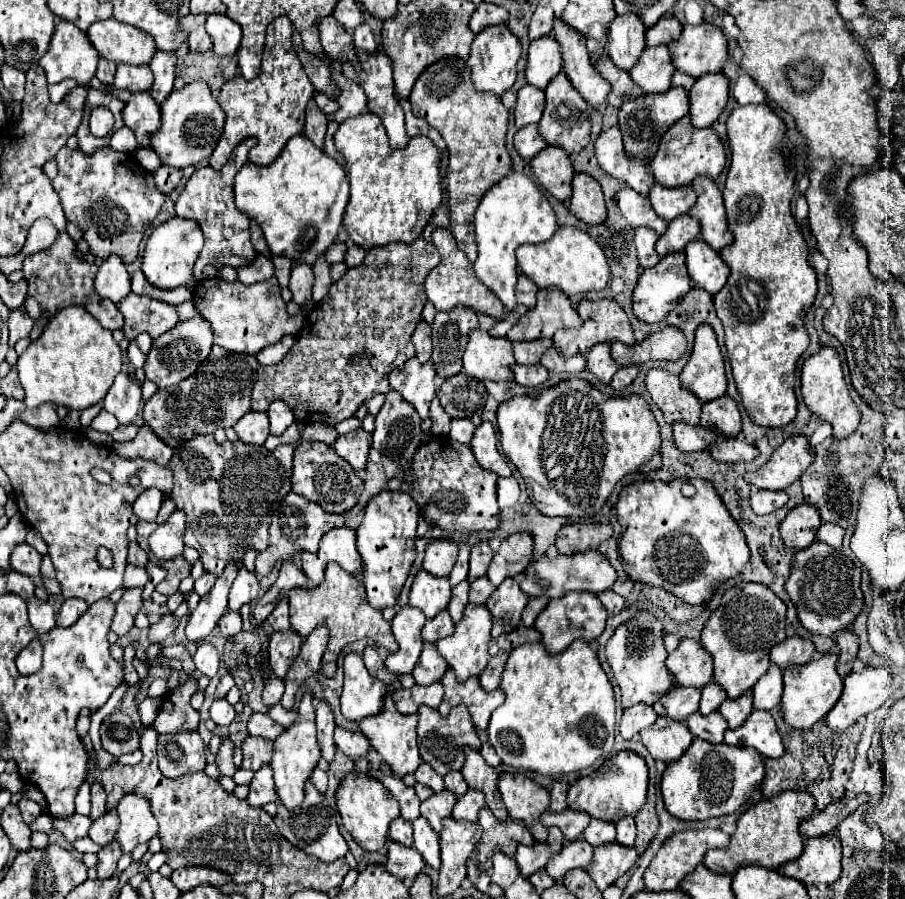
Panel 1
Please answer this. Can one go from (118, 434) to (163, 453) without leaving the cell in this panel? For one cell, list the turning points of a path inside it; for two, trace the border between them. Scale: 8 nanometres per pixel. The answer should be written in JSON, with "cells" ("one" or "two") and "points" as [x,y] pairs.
{"cells":"two","points":[[115,441],[119,443],[130,442],[130,440],[133,440],[138,435],[138,432],[140,431],[141,427]]}

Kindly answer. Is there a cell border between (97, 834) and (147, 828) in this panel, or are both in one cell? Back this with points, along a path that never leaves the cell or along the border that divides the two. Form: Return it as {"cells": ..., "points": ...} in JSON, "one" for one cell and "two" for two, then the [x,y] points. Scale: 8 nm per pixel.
{"cells":"two","points":[[113,841],[114,836],[116,835],[116,832],[119,828],[119,816],[116,812],[116,809]]}

